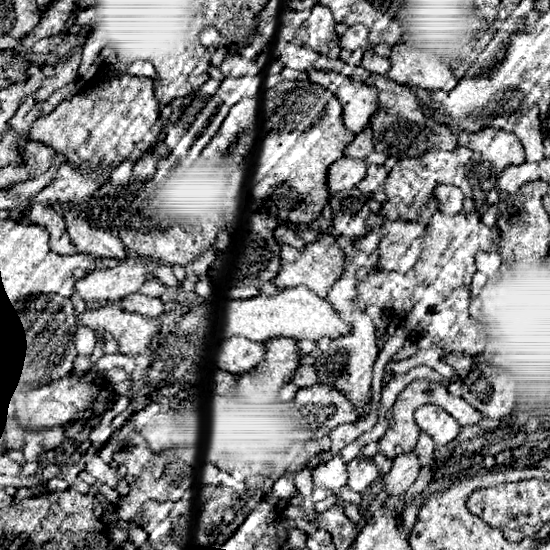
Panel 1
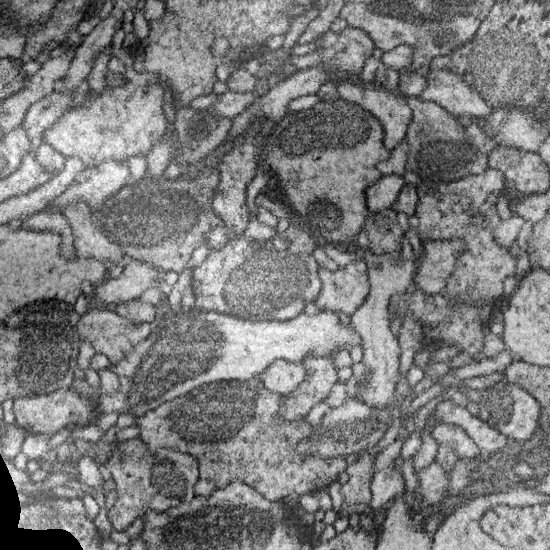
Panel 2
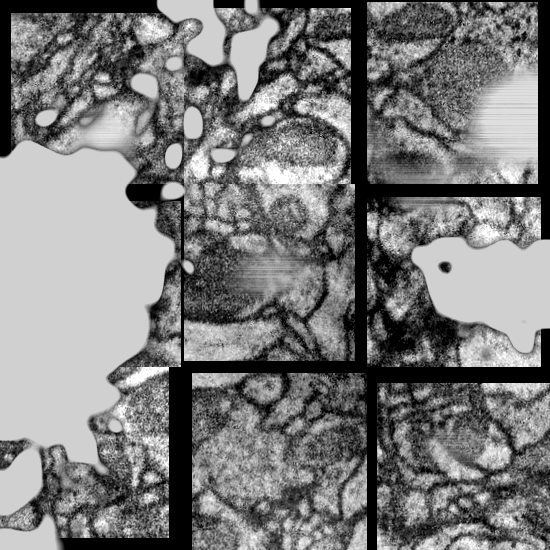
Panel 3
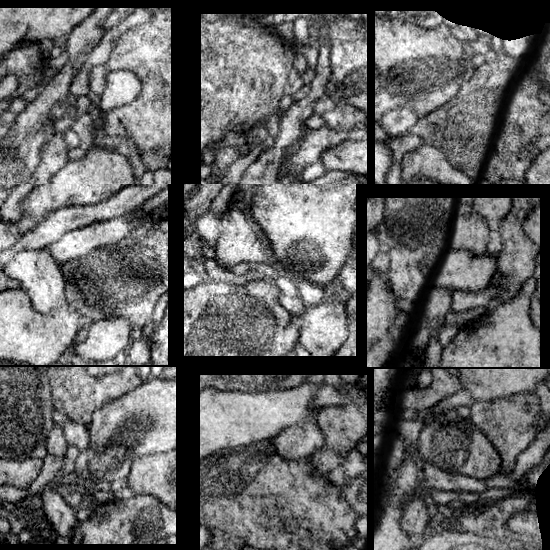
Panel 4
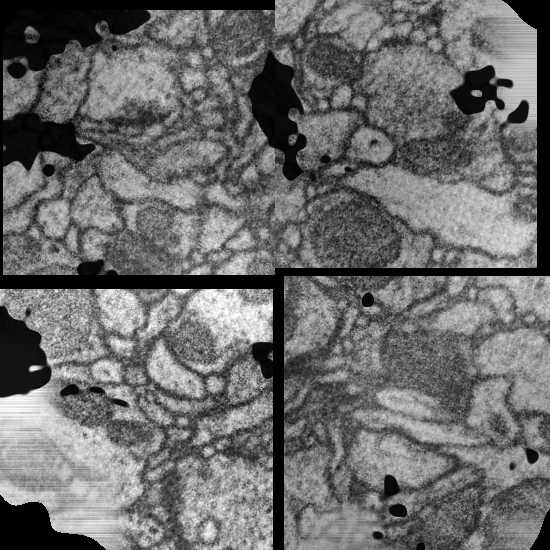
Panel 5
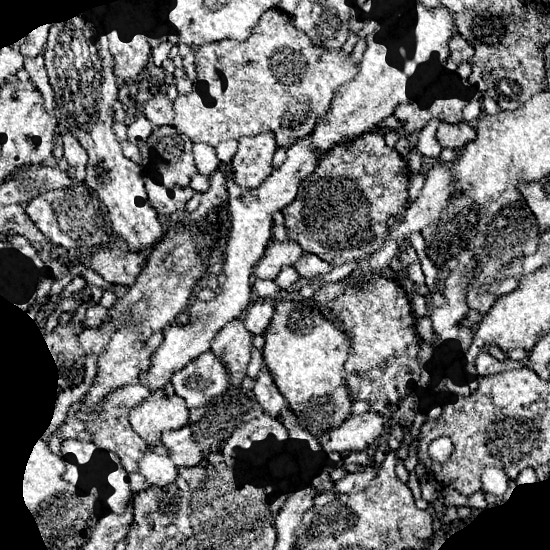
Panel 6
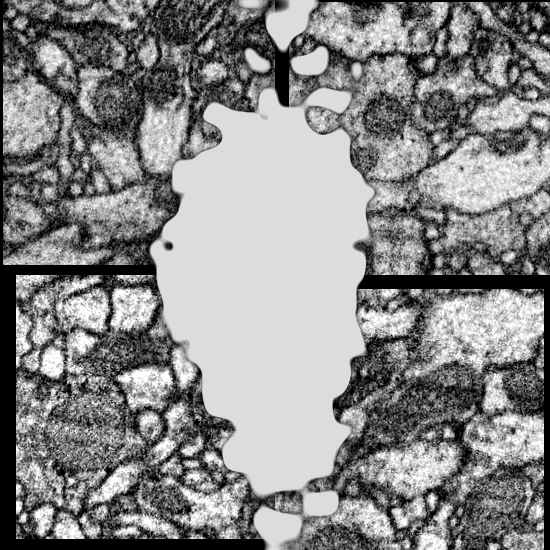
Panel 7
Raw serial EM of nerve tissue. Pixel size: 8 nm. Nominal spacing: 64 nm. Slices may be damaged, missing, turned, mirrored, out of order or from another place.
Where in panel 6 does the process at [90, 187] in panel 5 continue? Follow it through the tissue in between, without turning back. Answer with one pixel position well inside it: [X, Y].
[152, 416]

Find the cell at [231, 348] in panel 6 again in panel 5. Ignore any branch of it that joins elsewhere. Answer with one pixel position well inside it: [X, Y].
[218, 224]

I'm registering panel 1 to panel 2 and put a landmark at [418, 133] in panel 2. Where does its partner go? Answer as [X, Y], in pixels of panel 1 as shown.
[383, 110]

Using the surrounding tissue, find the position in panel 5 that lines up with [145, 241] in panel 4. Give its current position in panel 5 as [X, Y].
[385, 373]

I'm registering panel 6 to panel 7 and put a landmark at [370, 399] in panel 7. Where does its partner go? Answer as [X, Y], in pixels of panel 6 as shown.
[447, 288]

